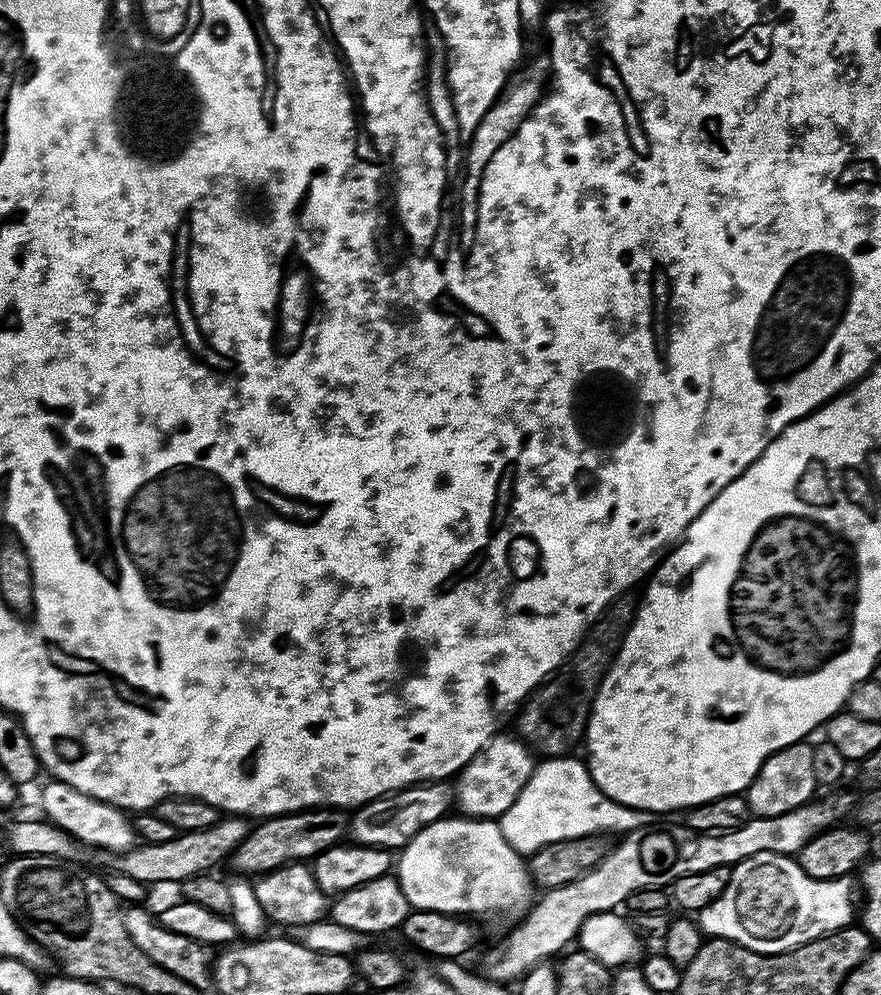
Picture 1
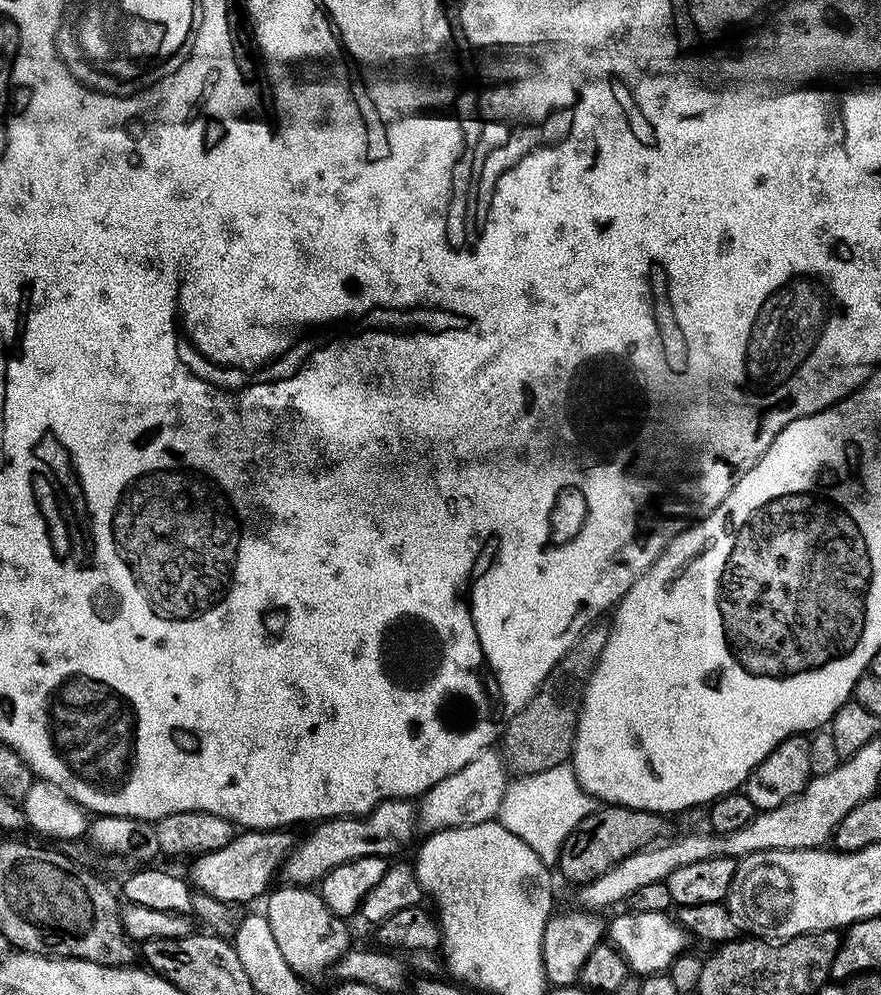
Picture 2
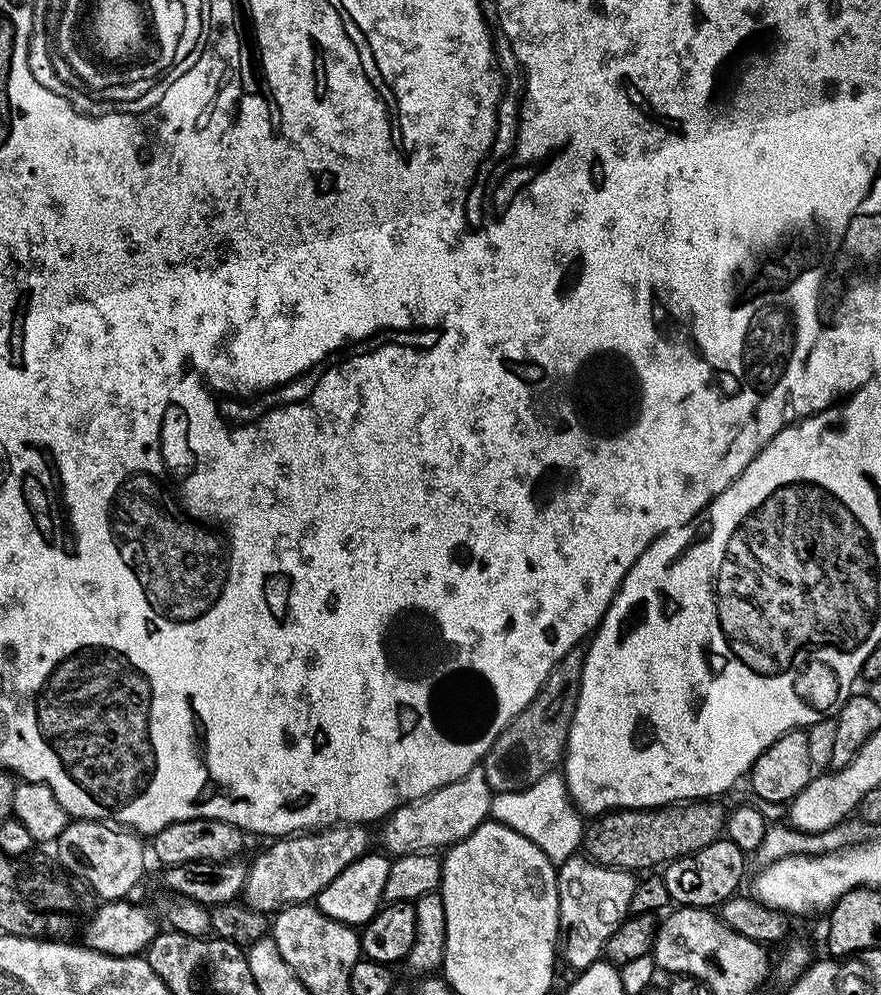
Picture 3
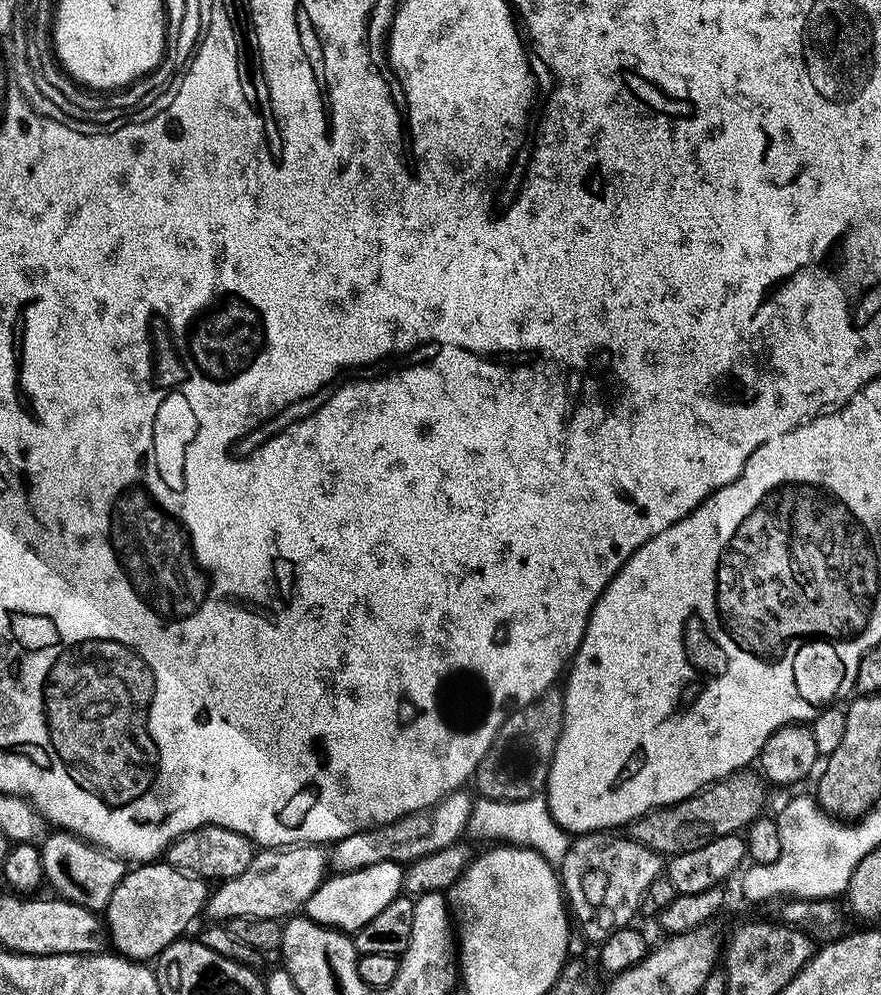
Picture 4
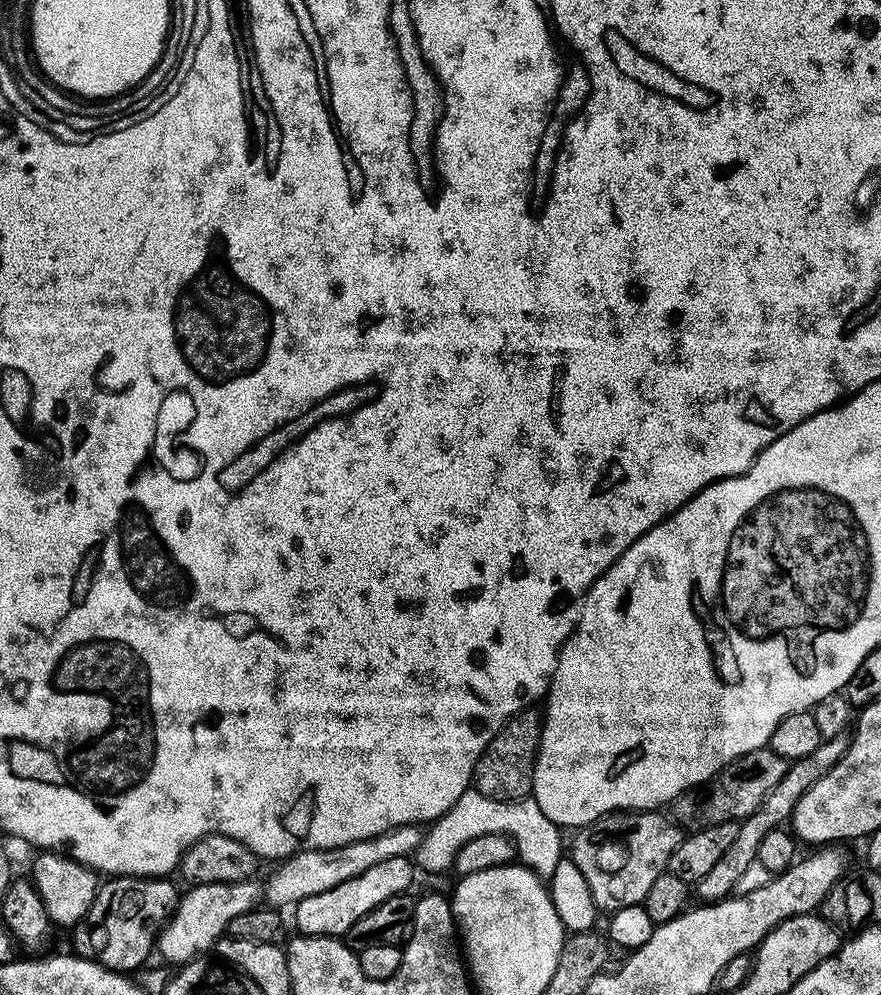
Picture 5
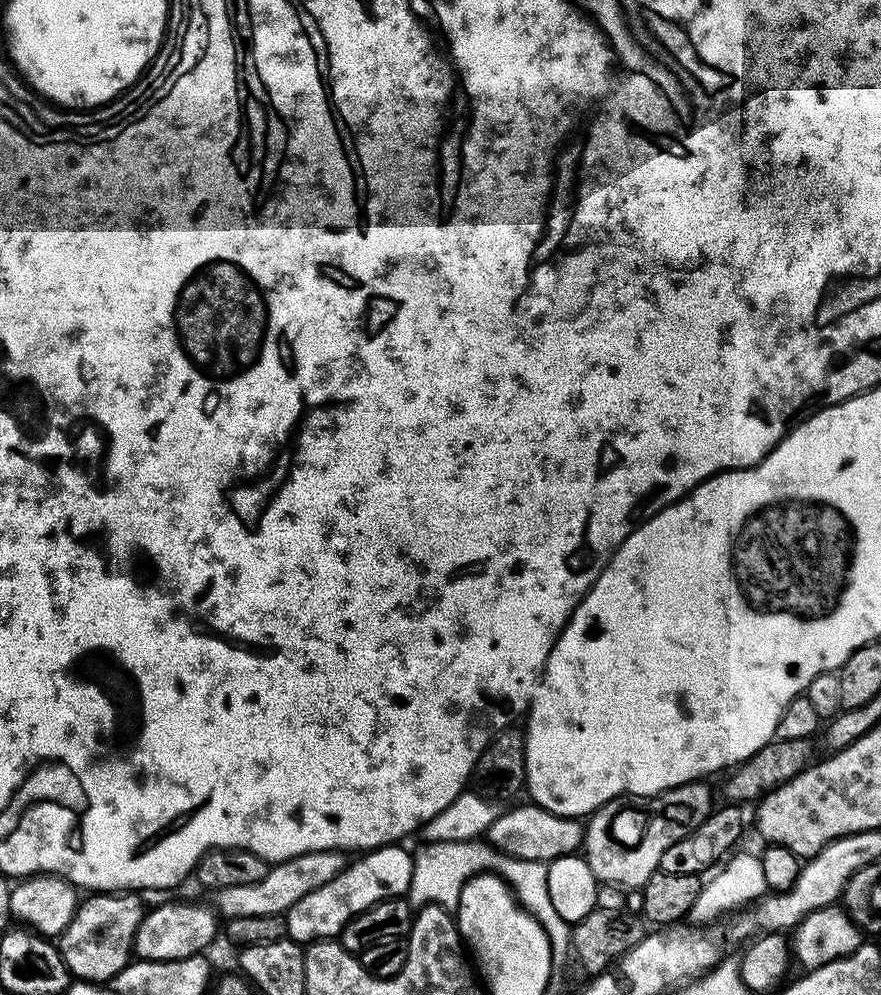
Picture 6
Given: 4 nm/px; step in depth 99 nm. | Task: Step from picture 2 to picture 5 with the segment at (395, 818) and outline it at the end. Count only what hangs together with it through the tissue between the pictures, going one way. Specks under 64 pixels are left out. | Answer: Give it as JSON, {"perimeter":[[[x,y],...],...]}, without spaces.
{"perimeter":[[[249,880],[238,883],[206,883],[193,885],[184,892],[170,916],[159,931],[156,950],[175,966],[183,966],[192,959],[211,951],[225,935],[231,920],[257,907],[261,899],[262,888],[257,881]]]}

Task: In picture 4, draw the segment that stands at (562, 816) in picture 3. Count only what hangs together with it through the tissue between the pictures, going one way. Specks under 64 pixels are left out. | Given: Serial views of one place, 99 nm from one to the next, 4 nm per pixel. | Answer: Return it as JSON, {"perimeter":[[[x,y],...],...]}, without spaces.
{"perimeter":[[[540,794],[526,798],[525,800],[477,799],[473,803],[466,832],[469,837],[470,835],[477,836],[480,840],[492,840],[488,842],[499,842],[504,846],[529,848],[530,851],[538,853],[543,860],[547,860],[553,866],[558,866],[564,861],[570,843],[569,833],[565,832],[562,826],[558,826],[558,822],[554,822],[554,818],[548,809],[547,799]]]}

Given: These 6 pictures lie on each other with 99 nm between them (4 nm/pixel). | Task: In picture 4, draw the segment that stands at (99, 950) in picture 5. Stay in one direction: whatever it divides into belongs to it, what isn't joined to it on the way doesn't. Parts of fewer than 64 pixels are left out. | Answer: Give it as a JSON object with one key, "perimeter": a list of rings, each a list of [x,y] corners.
{"perimeter":[[[155,860],[137,865],[127,871],[104,909],[104,924],[110,935],[110,942],[113,942],[115,951],[124,959],[143,964],[153,961],[166,946],[185,933],[183,931],[198,914],[200,916],[205,911],[209,895],[210,886],[205,879],[173,867],[167,861]]]}

